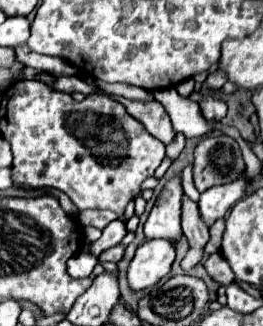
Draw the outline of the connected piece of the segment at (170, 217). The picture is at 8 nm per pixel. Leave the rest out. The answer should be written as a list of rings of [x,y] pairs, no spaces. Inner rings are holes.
[[[174,177],[170,179],[170,183],[164,185],[160,197],[156,199],[156,205],[148,215],[148,221],[144,223],[146,241],[168,239],[170,243],[176,245],[182,239],[180,201],[182,201],[182,185],[180,177]]]

